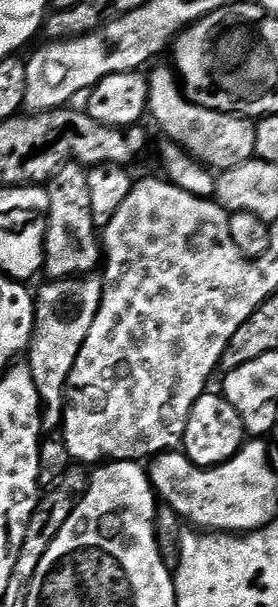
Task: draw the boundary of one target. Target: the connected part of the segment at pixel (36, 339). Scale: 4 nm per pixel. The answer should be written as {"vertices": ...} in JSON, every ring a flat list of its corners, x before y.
{"vertices":[[93,271,79,277,66,277,63,281,48,279,45,282,34,293,36,322,26,364,38,387,43,428,56,431,64,420,68,380,70,371,74,371,74,359,78,359,78,351,82,351,82,343,86,343,86,335,90,335,90,327,94,327,94,319,102,303,104,279,99,272]]}

